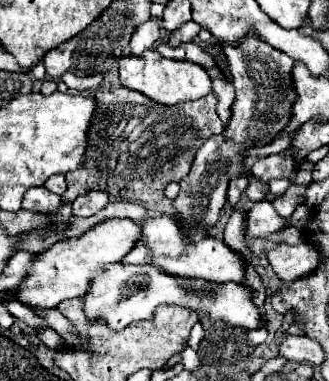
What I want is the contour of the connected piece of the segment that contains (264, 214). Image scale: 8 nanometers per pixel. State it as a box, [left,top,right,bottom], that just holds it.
[246,201,284,237]

